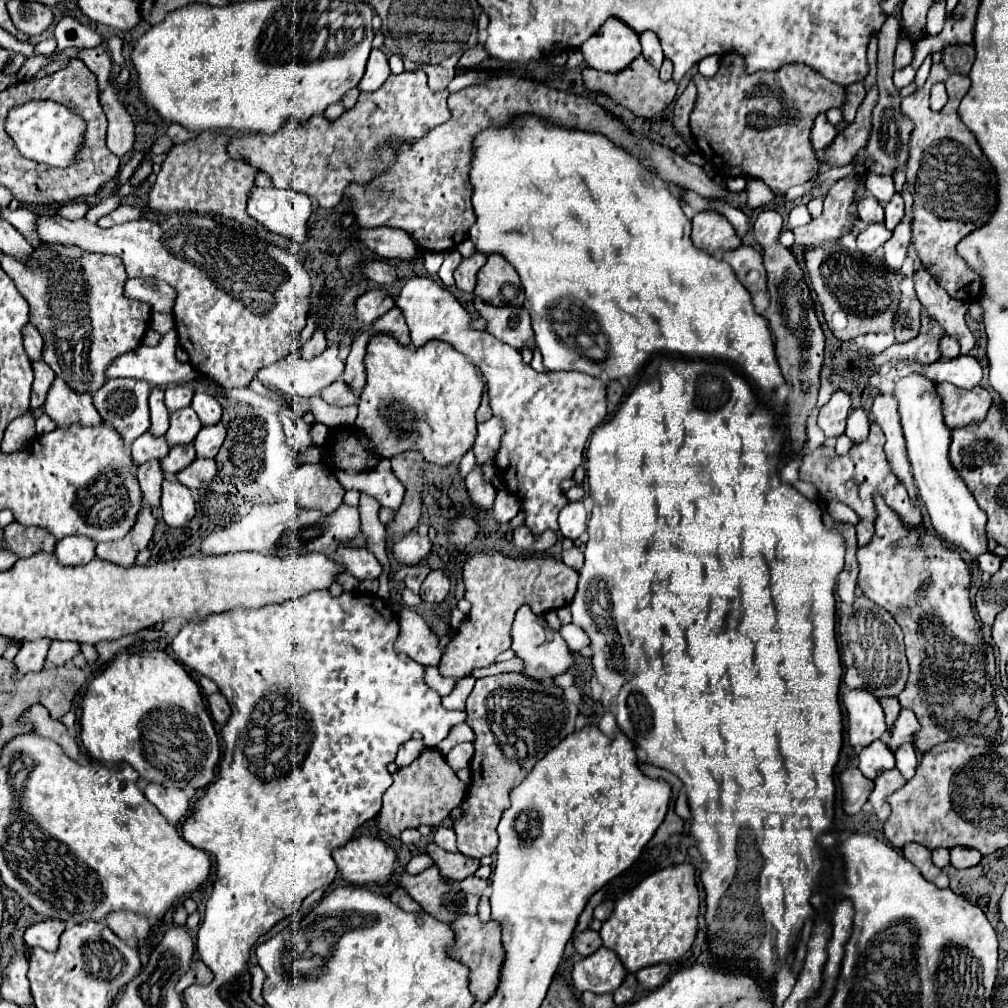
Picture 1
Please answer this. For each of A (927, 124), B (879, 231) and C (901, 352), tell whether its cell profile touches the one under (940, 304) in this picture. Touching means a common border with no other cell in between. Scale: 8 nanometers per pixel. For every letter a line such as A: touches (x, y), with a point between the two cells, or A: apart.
A: touches (940, 286)
B: apart
C: touches (936, 321)

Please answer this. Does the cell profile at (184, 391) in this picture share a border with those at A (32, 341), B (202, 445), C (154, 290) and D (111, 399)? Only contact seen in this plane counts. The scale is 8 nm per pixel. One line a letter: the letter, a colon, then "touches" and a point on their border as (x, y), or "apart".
A: apart
B: apart
C: apart
D: apart

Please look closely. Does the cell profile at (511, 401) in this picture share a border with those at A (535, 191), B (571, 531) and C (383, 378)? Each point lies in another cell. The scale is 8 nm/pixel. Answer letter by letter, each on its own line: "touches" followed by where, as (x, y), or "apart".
A: touches (577, 371)
B: touches (558, 516)
C: touches (455, 350)

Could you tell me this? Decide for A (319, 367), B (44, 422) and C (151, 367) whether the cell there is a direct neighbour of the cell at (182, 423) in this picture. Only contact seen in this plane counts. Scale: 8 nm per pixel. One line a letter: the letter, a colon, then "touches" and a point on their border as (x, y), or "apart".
A: apart
B: apart
C: apart

